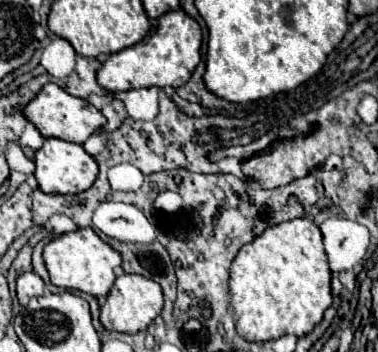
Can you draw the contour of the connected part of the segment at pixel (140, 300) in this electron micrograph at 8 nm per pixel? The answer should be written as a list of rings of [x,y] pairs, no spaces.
[[[122,274],[116,278],[106,298],[106,304],[102,304],[100,308],[100,322],[106,330],[136,334],[146,330],[152,324],[152,320],[162,312],[162,304],[164,304],[162,290],[154,280],[148,280],[138,274]]]

